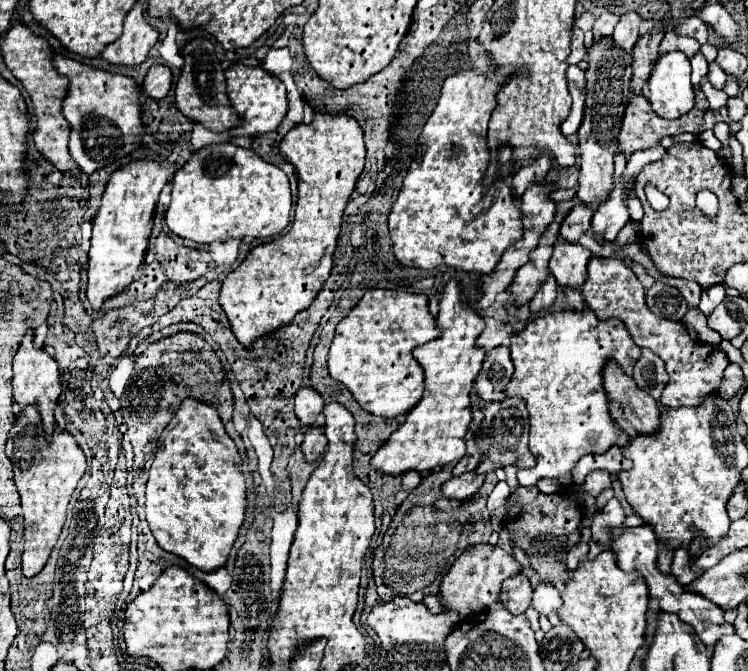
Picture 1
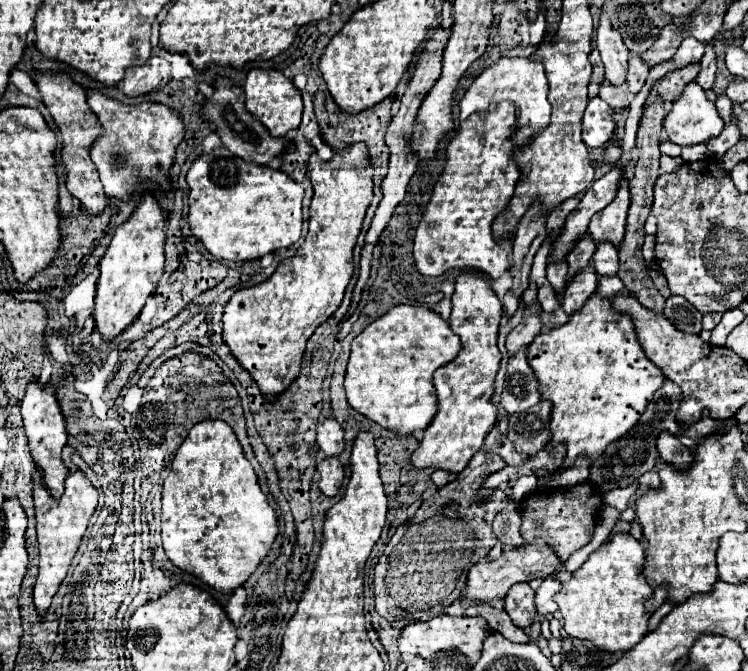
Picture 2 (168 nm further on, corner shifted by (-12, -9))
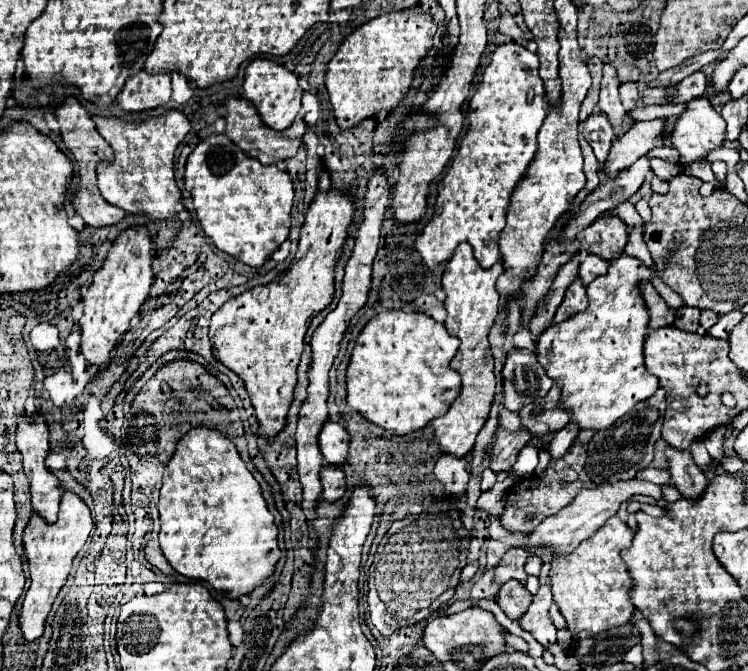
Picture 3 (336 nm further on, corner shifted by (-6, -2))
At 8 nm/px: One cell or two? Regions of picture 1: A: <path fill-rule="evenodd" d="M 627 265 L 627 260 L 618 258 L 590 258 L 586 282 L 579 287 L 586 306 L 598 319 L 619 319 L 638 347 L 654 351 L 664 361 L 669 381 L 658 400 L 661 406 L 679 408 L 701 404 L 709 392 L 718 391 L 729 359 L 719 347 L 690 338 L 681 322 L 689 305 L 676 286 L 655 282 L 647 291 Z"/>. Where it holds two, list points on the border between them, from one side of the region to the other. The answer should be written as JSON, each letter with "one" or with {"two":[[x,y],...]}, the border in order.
{"A":{"two":[[647,291],[644,296],[645,305],[652,312],[665,319],[680,321]]}}

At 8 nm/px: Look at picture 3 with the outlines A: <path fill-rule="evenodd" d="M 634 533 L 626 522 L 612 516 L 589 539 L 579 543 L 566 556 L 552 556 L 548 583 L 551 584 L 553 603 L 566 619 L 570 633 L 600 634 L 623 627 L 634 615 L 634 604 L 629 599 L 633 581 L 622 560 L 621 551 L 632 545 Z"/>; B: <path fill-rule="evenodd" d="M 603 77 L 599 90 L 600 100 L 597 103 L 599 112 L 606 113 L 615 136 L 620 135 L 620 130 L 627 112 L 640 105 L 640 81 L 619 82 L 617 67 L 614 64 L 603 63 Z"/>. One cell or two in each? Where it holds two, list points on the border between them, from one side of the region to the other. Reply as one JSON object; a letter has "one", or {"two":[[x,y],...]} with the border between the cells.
{"A":"one","B":{"two":[[621,82],[618,86],[618,94],[622,106],[627,111]]}}

